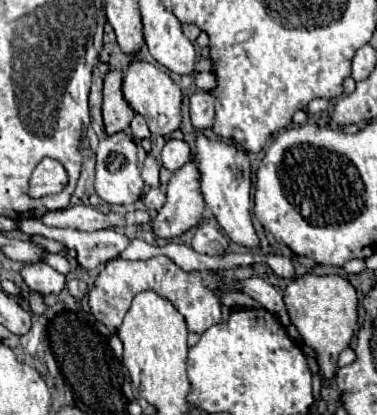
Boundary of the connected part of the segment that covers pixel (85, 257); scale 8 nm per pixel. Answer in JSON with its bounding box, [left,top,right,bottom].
[16,218,130,270]

